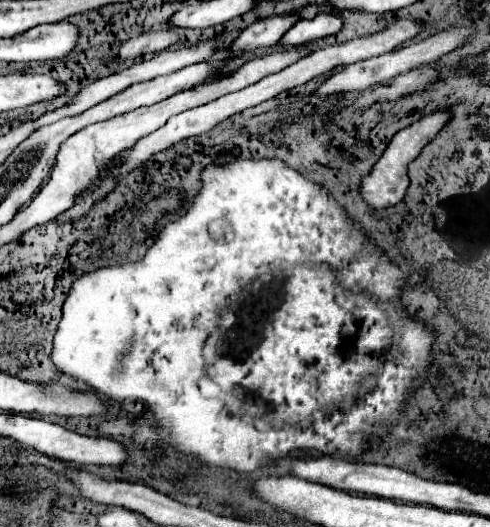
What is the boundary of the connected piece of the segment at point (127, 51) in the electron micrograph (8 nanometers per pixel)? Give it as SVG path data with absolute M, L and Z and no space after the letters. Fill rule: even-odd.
M160 29L154 33L142 33L138 37L132 37L130 41L122 43L118 49L118 59L136 59L142 55L154 55L178 41L178 35L174 29Z

